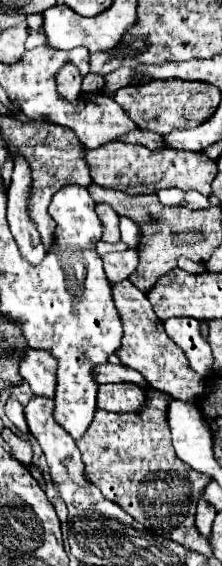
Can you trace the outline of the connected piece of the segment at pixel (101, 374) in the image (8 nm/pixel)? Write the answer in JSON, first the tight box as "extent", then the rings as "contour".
{"extent":[93,362,149,386],"contour":[[[105,362],[105,364],[101,364],[101,366],[95,366],[95,368],[93,368],[93,378],[95,378],[97,384],[131,382],[131,384],[137,384],[137,386],[149,386],[139,372],[135,372],[135,370],[131,370],[131,368],[125,368],[125,366],[121,366],[121,364],[117,364],[117,366],[115,366],[115,364],[109,364],[109,362]]]}

